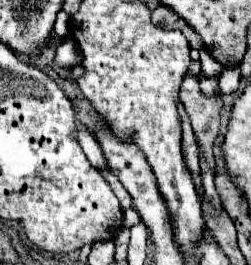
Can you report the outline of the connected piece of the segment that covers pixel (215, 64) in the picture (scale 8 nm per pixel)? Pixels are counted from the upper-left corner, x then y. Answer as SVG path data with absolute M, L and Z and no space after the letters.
M201 49L199 55L201 55L201 61L199 61L199 63L201 63L201 73L205 73L205 77L207 77L207 75L209 75L209 77L211 77L211 75L221 75L221 71L223 71L225 67L223 67L219 61L215 61L215 59L209 55L207 49Z

